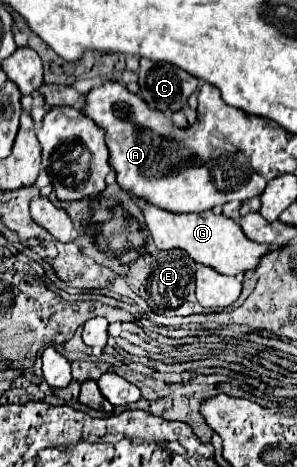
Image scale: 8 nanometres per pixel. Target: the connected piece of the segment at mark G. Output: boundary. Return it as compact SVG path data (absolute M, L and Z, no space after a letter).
M147 203L145 211L145 221L147 229L151 231L151 237L157 245L157 249L171 251L171 249L181 249L185 251L195 263L207 265L223 275L241 275L245 271L253 271L261 257L269 253L269 247L257 247L257 243L249 241L241 227L225 217L225 215L215 215L213 211L203 211L203 213L169 213L159 207L153 207Z

